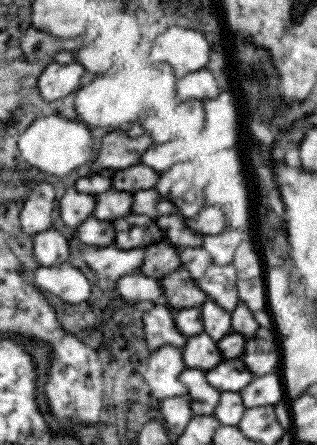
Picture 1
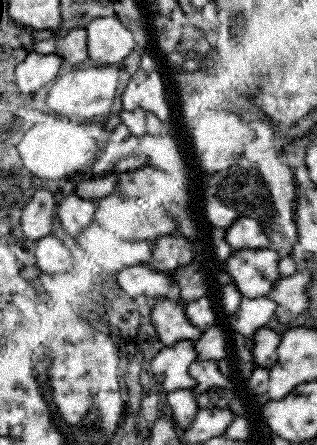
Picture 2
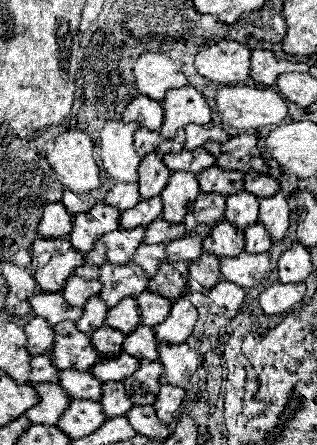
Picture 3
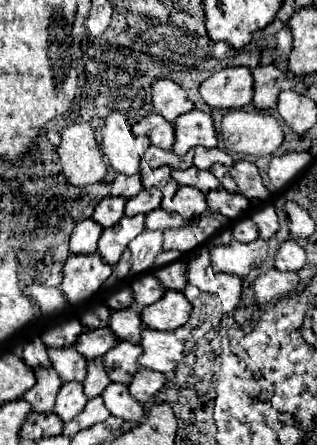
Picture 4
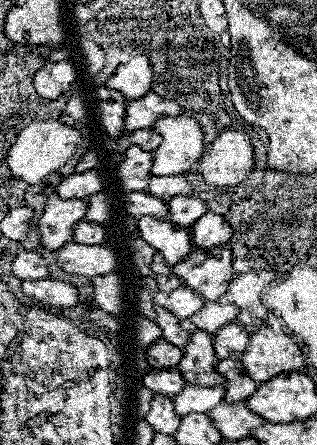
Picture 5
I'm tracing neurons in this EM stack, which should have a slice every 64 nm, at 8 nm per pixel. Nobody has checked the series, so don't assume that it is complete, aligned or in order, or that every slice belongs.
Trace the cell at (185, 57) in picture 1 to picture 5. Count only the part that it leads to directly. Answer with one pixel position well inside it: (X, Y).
(133, 79)

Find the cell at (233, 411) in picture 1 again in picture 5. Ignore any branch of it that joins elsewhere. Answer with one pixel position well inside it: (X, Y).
(162, 417)

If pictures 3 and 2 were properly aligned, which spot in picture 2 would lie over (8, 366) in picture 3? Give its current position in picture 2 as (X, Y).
(285, 380)

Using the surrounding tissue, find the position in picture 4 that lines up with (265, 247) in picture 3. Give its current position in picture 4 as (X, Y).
(251, 235)

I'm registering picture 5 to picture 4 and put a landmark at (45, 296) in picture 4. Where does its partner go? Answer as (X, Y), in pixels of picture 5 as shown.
(257, 281)

